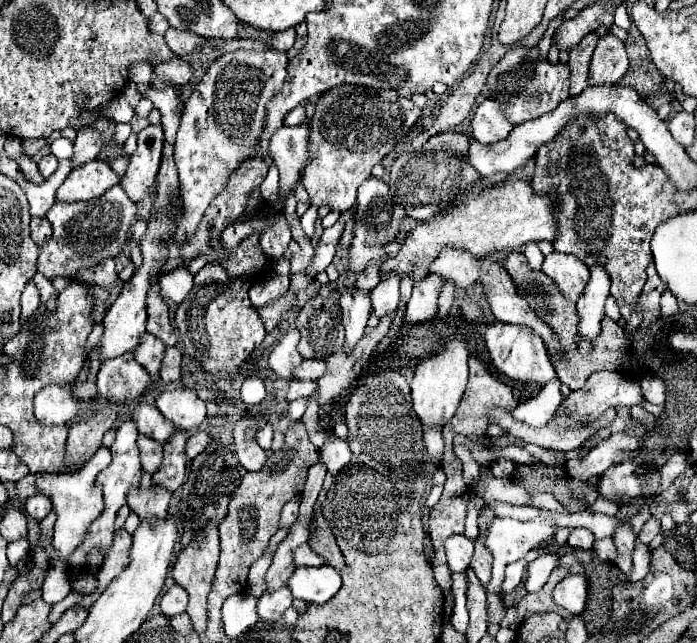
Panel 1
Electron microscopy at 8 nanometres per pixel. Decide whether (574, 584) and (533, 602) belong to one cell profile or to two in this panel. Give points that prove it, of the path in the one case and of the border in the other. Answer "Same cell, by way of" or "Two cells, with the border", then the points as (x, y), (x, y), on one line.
Two cells, with the border (564, 613), (564, 610), (554, 603), (553, 593), (554, 587), (556, 587), (556, 585), (562, 579), (564, 579), (565, 576), (568, 576), (569, 574)

